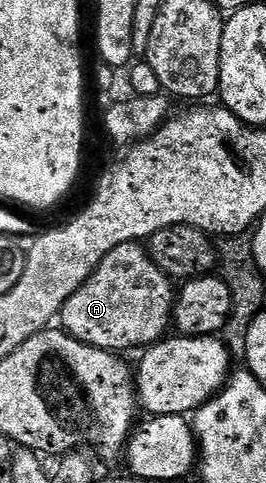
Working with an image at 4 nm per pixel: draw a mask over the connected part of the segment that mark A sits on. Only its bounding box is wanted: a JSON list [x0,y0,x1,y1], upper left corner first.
[60,241,176,349]

